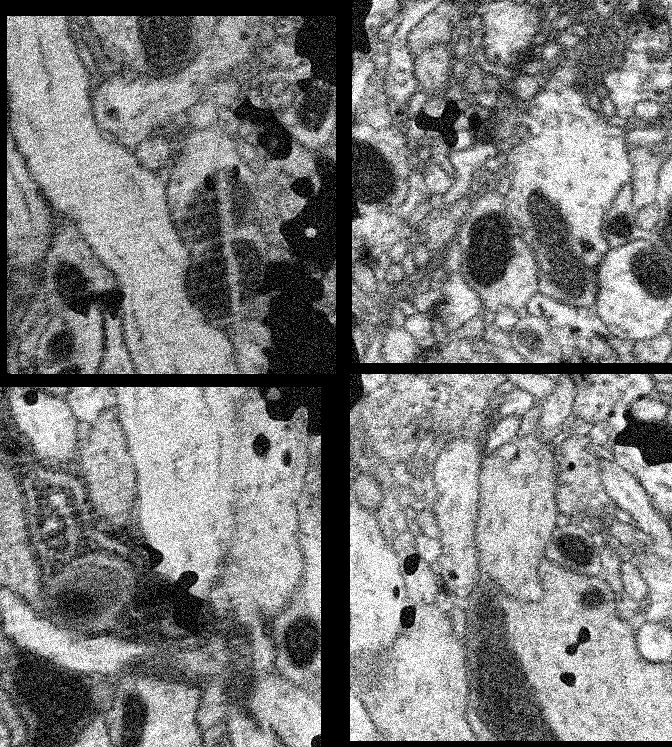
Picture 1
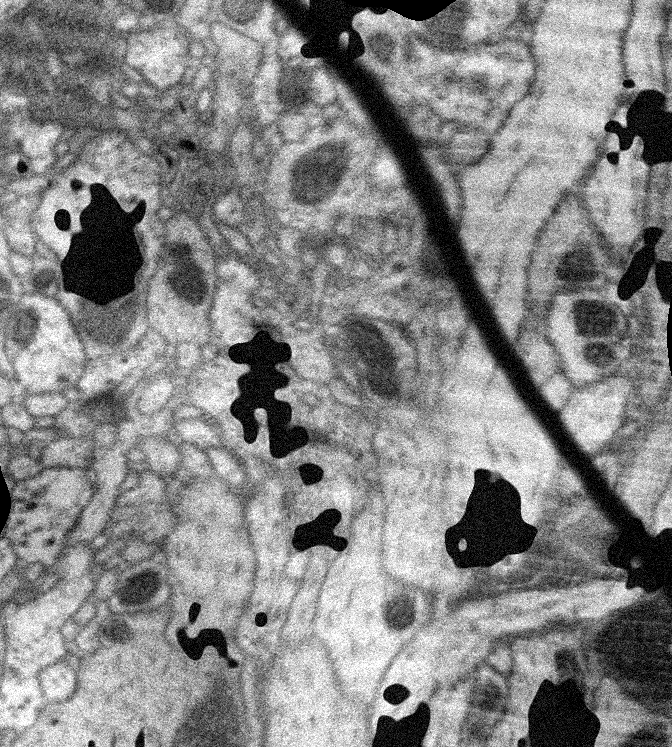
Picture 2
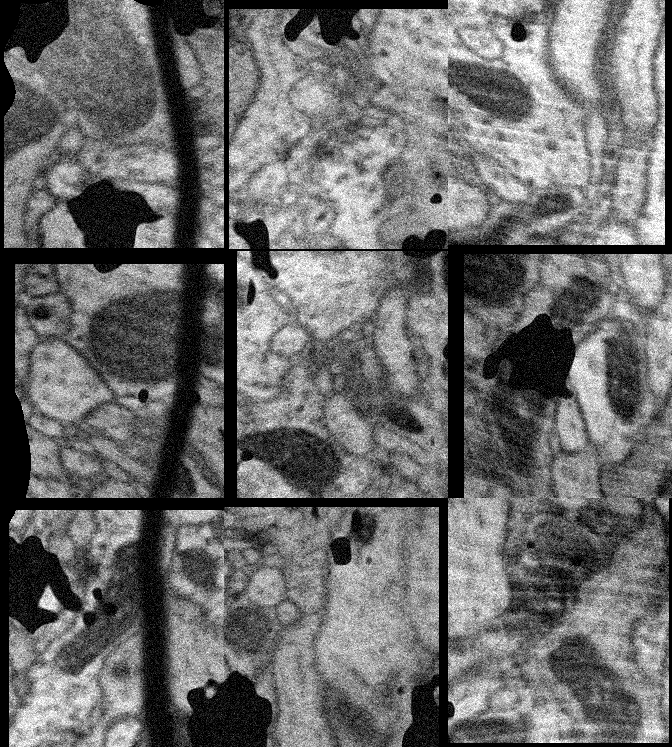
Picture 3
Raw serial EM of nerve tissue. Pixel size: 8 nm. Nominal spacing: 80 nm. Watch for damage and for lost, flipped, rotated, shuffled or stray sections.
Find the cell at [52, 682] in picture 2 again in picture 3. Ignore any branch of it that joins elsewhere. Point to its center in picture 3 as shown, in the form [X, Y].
[122, 736]

